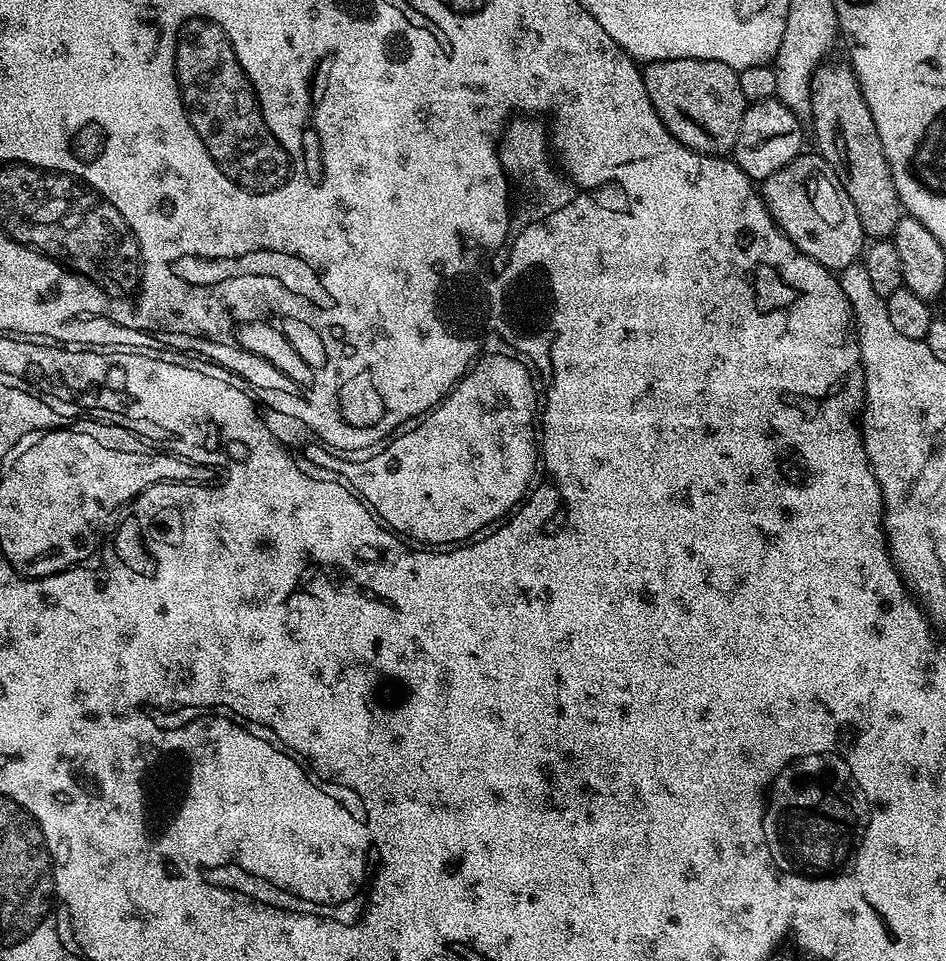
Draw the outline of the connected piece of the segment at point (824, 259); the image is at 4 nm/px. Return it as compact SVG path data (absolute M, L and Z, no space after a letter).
M818 154L811 155L795 156L786 166L782 166L782 170L770 174L762 181L764 204L788 241L802 250L802 254L814 258L814 262L829 270L843 270L857 263L865 251L864 227L858 218L858 210L854 210L854 202L850 202L850 194L842 190L842 182L838 182L838 174L834 174L834 166L830 166L830 162Z

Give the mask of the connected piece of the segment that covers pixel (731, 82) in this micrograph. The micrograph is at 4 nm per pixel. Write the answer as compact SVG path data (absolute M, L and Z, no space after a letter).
M678 58L677 60L654 60L651 61L643 69L644 85L646 86L646 94L650 94L650 102L654 106L654 110L658 114L658 118L666 126L666 130L670 130L670 134L674 138L678 138L680 144L685 144L690 150L695 152L704 152L707 156L724 156L731 153L738 142L738 130L742 130L742 118L746 114L750 101L742 94L742 82L740 81L740 73L732 69L722 62L710 60L695 60L694 58Z

